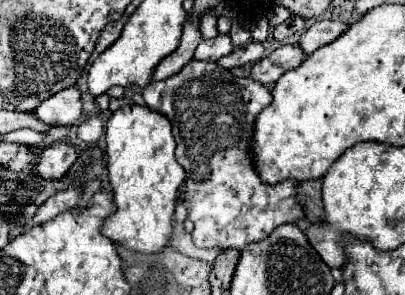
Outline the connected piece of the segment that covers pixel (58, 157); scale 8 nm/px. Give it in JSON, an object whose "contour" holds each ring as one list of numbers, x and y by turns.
{"contour":[[54,142,42,150,36,170,40,174,56,180,64,172,68,172,68,168,74,164,74,160,76,160,76,148,72,144]]}

